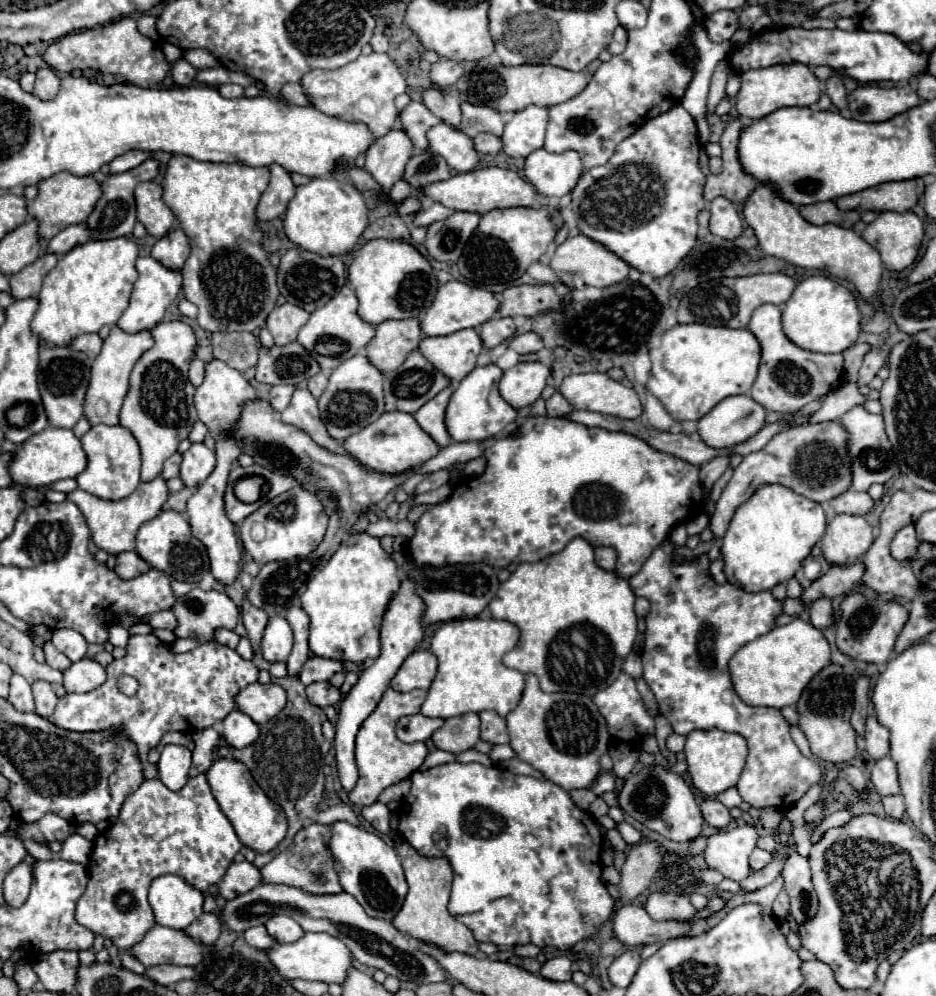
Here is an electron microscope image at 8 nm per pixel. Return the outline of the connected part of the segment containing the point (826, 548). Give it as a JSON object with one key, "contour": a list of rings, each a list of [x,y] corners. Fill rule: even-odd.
{"contour":[[[837,514],[827,524],[821,548],[829,564],[853,564],[869,550],[873,540],[875,534],[865,516]]]}

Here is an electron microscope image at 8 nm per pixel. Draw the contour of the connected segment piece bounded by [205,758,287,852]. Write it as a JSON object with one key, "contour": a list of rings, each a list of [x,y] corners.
{"contour":[[[217,758],[205,774],[219,808],[229,818],[239,840],[245,846],[253,848],[255,852],[269,852],[285,838],[287,820],[283,808],[279,808],[273,800],[267,798],[267,794],[257,786],[249,768],[243,762],[235,758]]]}

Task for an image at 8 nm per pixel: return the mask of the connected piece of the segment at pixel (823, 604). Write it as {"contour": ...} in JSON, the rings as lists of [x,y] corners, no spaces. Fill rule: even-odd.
{"contour":[[[819,598],[811,604],[811,624],[815,628],[829,628],[833,620],[833,604],[829,598]]]}

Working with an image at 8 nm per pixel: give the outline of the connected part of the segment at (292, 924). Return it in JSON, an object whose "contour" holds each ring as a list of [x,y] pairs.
{"contour":[[[273,916],[267,924],[267,932],[277,944],[291,944],[297,942],[305,932],[291,916]]]}

